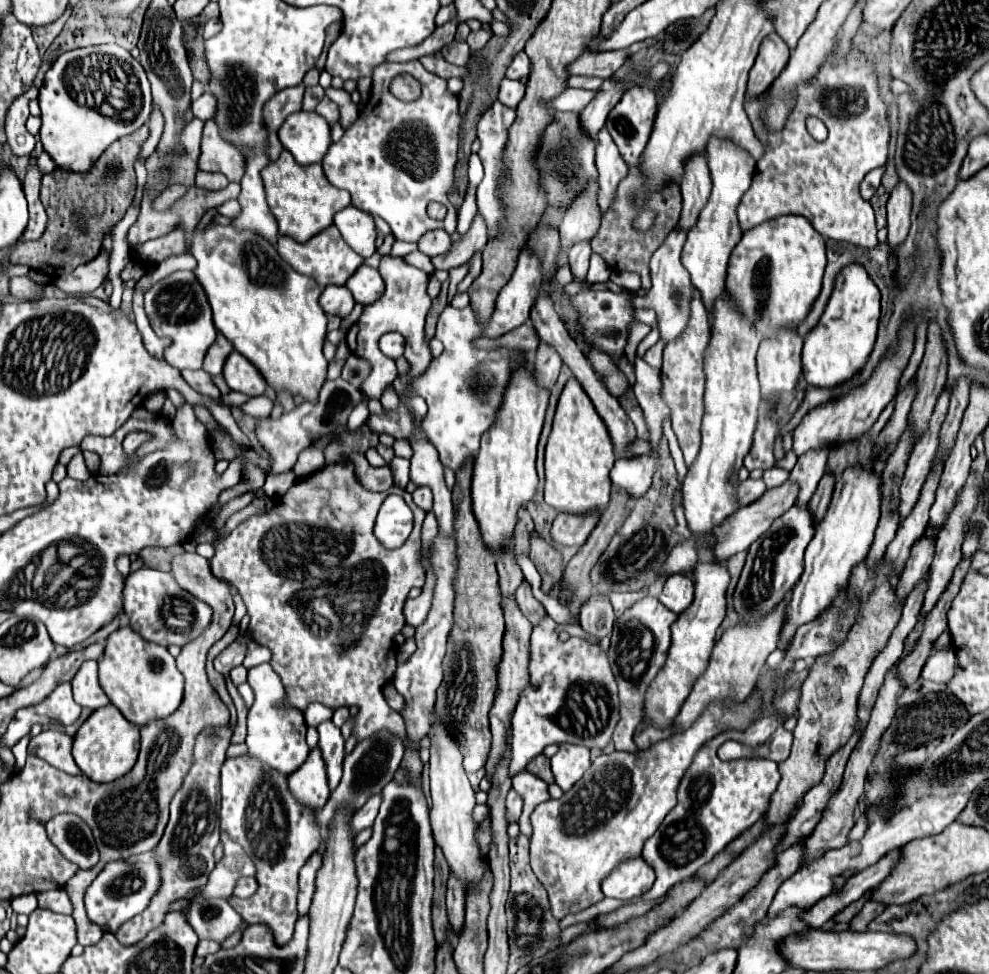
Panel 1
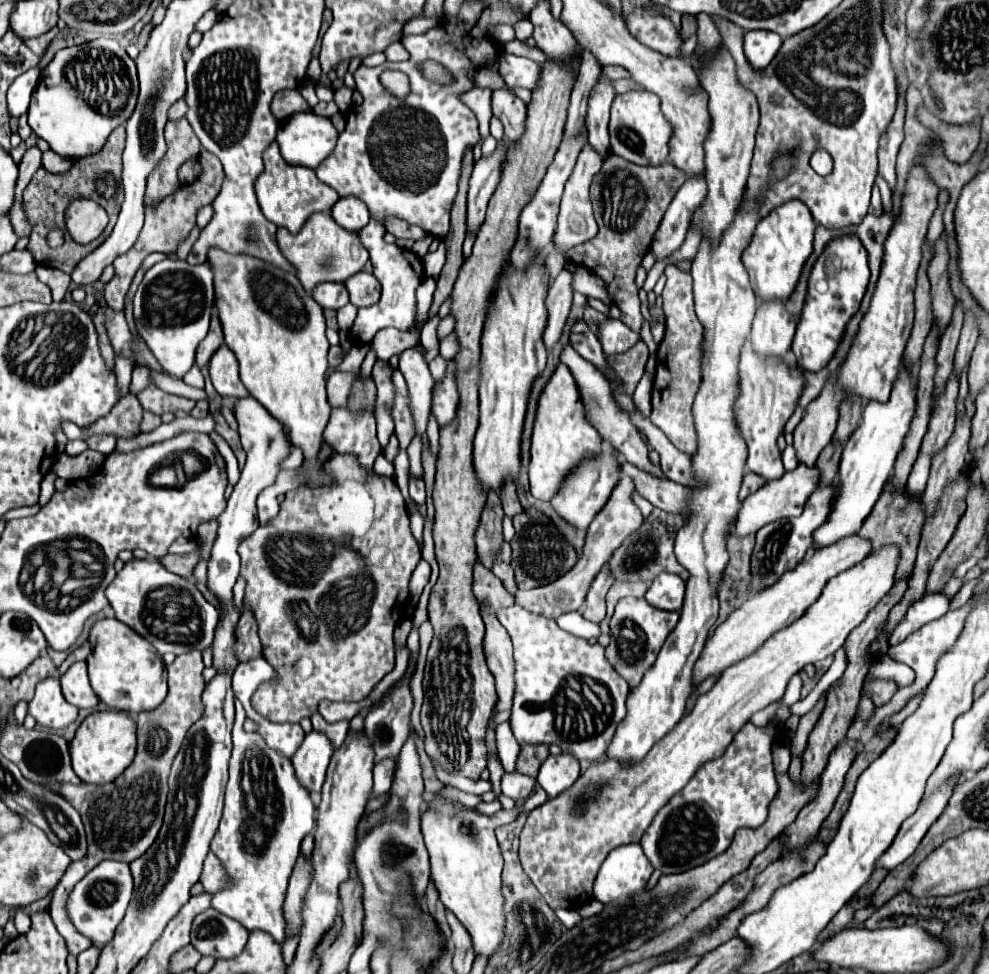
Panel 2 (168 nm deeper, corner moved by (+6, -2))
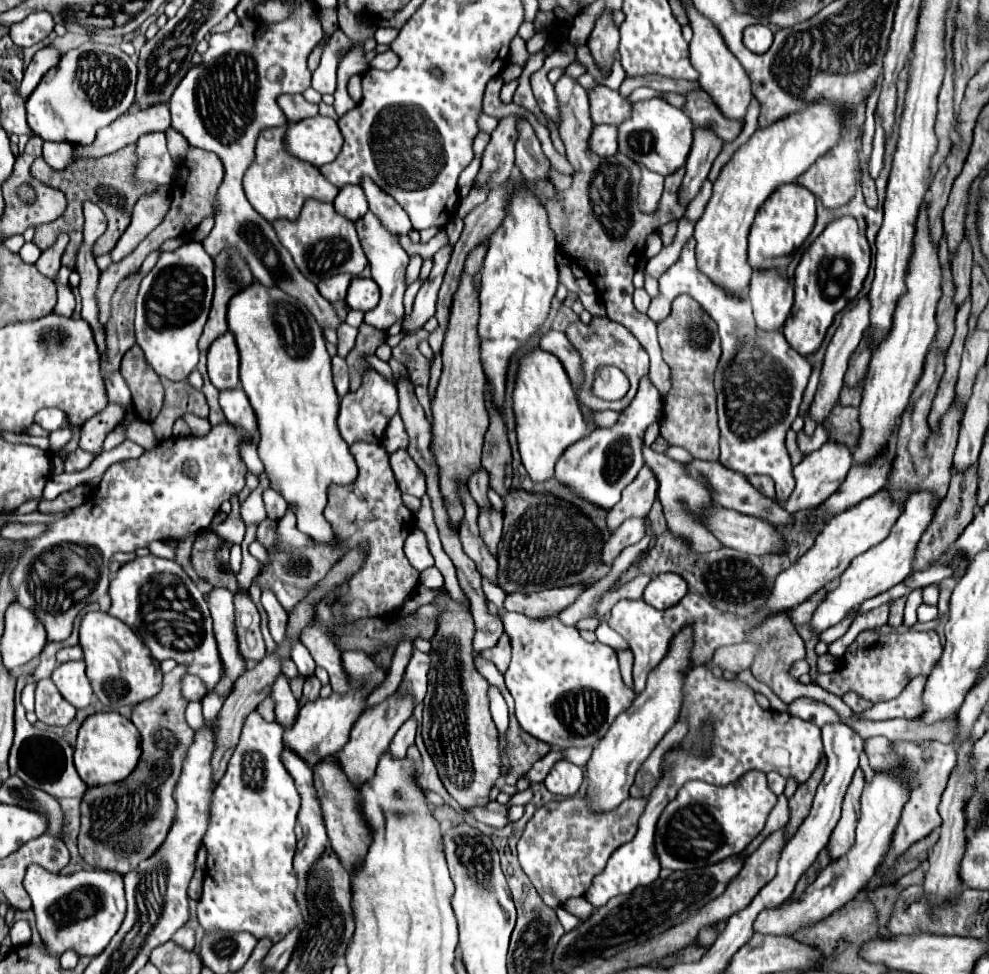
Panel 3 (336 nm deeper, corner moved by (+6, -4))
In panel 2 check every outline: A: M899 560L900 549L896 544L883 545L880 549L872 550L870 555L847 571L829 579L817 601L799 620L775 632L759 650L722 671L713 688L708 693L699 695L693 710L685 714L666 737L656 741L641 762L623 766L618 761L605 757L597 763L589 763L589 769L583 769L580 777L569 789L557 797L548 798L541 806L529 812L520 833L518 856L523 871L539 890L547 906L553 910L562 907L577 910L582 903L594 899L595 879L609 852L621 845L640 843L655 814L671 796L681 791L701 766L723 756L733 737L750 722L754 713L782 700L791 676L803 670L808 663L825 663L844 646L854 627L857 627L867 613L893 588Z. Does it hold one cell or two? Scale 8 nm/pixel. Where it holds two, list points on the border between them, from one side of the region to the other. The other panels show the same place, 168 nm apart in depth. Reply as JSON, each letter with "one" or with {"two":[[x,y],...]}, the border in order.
{"A":"one"}

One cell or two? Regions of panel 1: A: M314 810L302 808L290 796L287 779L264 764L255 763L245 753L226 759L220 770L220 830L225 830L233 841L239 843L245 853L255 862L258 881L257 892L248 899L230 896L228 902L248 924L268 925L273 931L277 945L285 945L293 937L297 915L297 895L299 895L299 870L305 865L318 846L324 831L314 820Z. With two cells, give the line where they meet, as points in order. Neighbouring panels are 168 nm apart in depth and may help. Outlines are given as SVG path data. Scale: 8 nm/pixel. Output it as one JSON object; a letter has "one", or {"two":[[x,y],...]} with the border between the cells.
{"A":"one"}

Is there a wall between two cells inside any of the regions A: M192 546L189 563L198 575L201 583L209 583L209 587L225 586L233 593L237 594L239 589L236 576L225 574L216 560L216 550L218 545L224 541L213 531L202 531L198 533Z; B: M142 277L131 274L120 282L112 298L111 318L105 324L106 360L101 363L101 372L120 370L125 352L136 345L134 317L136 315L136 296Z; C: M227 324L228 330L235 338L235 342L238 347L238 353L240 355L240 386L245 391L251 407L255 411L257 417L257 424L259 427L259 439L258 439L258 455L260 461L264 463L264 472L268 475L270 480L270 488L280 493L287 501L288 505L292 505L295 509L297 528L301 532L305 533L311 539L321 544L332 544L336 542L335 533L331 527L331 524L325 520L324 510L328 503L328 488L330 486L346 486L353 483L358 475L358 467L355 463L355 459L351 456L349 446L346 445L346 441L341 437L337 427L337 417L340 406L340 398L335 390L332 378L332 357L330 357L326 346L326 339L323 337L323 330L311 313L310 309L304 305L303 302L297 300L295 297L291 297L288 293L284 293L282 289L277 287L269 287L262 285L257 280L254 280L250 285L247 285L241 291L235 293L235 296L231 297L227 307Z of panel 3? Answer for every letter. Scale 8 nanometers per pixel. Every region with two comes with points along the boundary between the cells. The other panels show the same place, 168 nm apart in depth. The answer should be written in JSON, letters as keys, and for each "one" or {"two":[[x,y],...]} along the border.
{"A":"one","B":"one","C":"one"}

